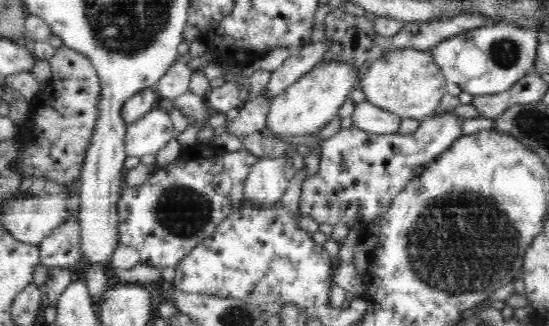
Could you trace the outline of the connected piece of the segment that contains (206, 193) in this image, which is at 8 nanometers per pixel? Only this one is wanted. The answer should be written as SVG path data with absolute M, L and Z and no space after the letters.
M182 150L180 157L158 169L143 185L137 188L126 186L118 203L120 216L120 237L122 245L136 248L140 263L144 266L178 270L178 266L194 254L194 250L202 242L214 237L216 230L224 220L232 218L235 210L242 207L244 201L244 185L250 169L256 164L257 158L250 153L225 151L214 158L200 156L192 150Z

